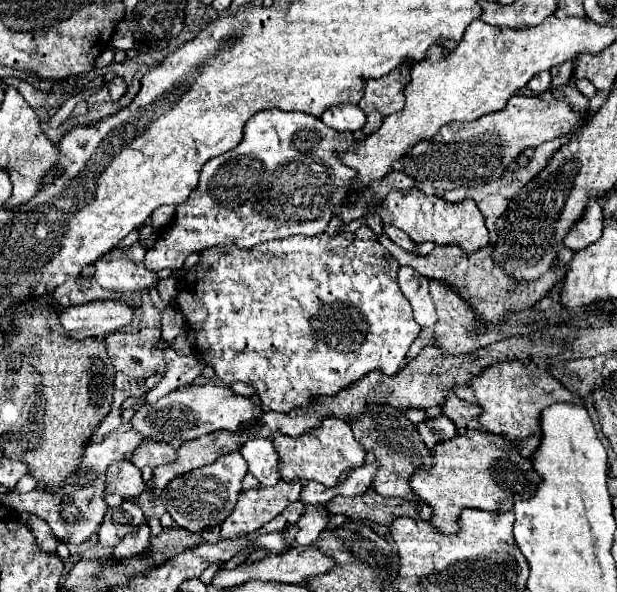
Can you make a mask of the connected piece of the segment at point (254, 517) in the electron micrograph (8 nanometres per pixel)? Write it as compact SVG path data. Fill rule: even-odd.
M280 481L274 487L258 487L242 491L232 515L220 525L222 539L248 535L264 527L276 515L280 515L290 503L300 499L300 481Z

